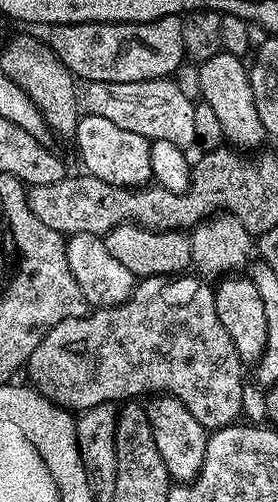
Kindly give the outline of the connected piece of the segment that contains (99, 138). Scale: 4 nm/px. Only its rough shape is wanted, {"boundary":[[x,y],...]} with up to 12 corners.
{"boundary":[[85,113],[74,145],[93,178],[153,181],[152,142]]}

